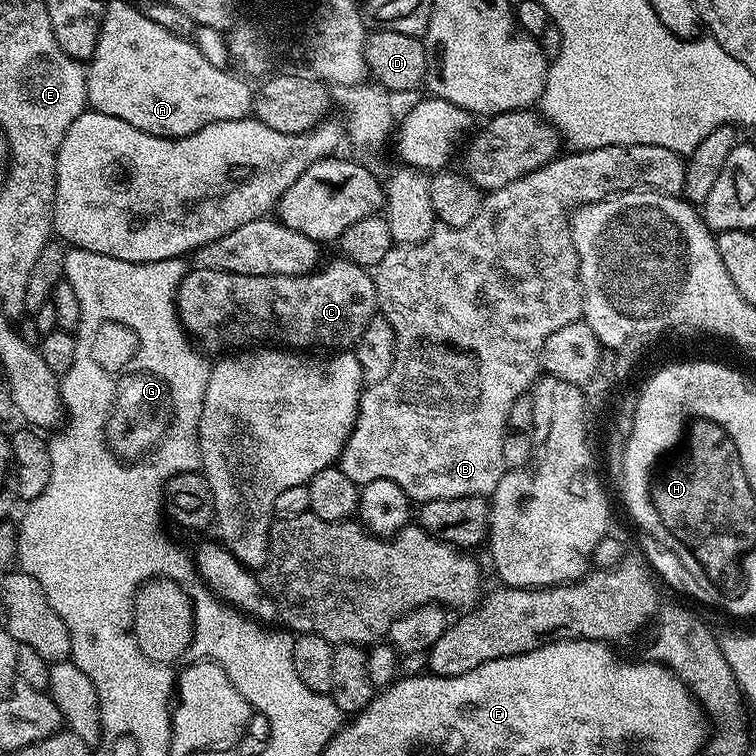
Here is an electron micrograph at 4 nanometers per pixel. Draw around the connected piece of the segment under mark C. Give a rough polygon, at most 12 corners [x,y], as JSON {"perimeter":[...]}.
{"perimeter":[[353,260],[305,276],[193,267],[176,314],[209,353],[351,349],[377,315]]}

